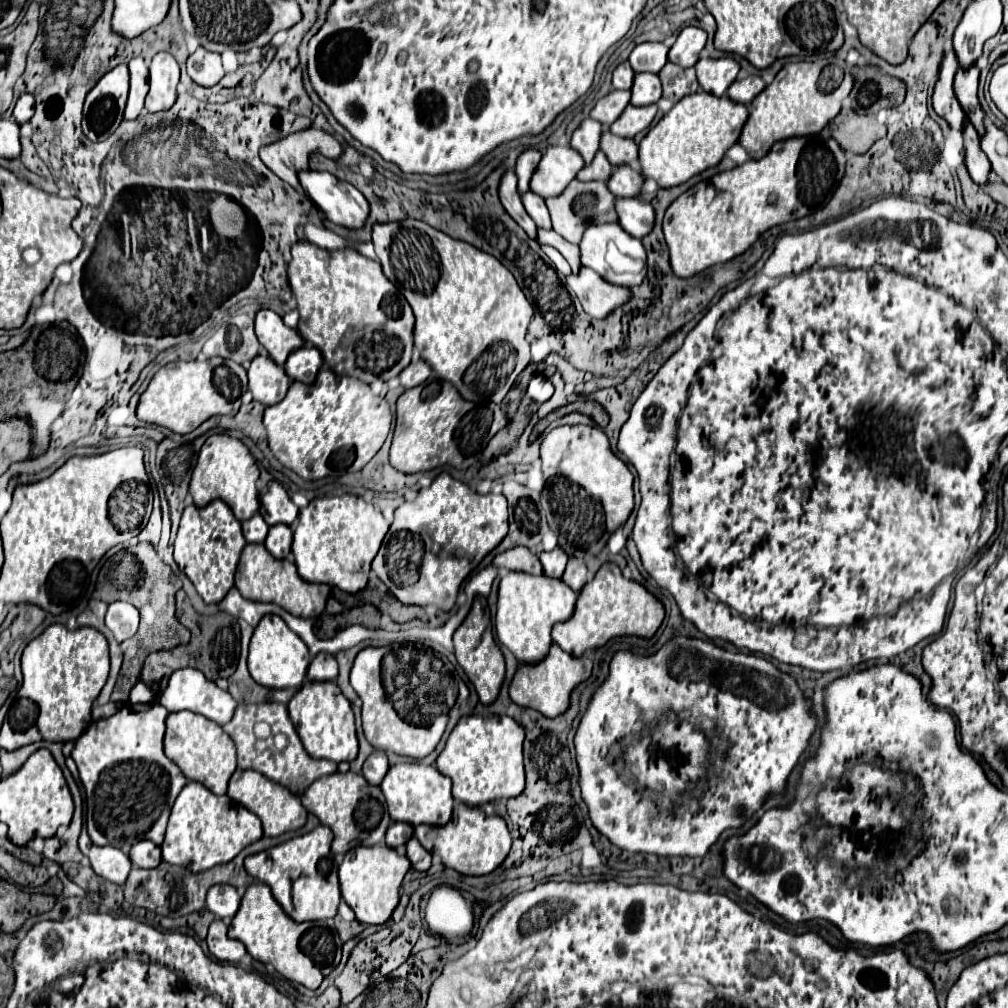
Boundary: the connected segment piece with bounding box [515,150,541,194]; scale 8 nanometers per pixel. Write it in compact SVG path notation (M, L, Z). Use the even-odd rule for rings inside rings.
M527 150L519 156L517 160L517 166L515 166L515 174L519 178L519 192L521 194L527 194L529 188L529 182L531 182L531 174L535 172L535 166L539 164L539 158L541 158L541 152L539 150Z

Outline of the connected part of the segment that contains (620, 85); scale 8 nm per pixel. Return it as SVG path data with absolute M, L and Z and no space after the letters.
M623 62L613 72L613 88L617 88L617 90L631 90L633 78L635 78L635 72L631 70L631 64Z

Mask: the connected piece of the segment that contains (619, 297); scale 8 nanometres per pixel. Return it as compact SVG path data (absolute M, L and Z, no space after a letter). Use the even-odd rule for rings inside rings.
M585 266L579 274L567 276L565 286L577 294L577 298L583 304L583 310L597 320L611 316L613 310L625 306L631 300L631 292L627 288L609 284Z

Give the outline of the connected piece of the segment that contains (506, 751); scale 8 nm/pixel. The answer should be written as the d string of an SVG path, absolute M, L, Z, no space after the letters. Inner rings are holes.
M463 716L437 758L437 770L451 778L454 800L479 806L497 798L519 796L525 788L523 740L523 726L509 716Z

